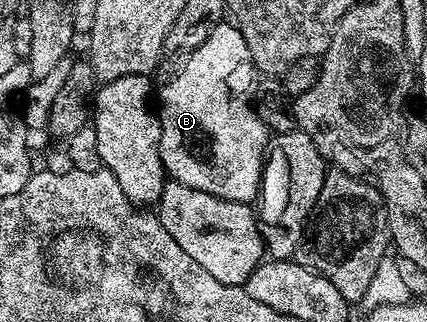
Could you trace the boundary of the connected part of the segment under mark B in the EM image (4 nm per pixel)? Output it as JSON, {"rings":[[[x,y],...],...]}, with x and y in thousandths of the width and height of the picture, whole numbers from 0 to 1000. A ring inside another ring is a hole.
{"rings":[[[518,71],[501,84],[501,96],[492,96],[492,109],[482,109],[482,134],[473,134],[473,146],[464,146],[464,158],[454,158],[454,171],[445,171],[445,183],[436,183],[436,196],[424,214],[410,217],[403,255],[386,270],[384,280],[372,280],[370,289],[370,360],[375,366],[375,478],[379,481],[379,506],[384,509],[384,534],[396,553],[417,568],[436,568],[436,581],[454,581],[464,593],[482,593],[492,606],[511,606],[511,618],[539,618],[541,624],[555,624],[569,637],[597,627],[609,606],[609,547],[618,537],[618,491],[623,484],[623,466],[628,441],[632,435],[632,404],[614,382],[614,370],[600,354],[600,329],[595,323],[595,304],[604,289],[604,217],[600,199],[585,183],[585,146],[576,146],[576,121],[567,121],[567,109],[553,93],[550,75]]]}

